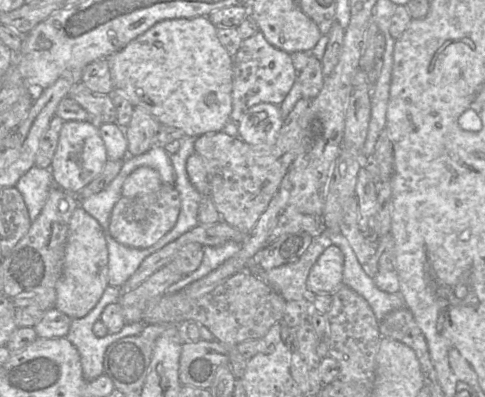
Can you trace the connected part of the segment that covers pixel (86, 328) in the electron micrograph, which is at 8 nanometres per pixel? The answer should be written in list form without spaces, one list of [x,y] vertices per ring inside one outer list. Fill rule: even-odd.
[[[107,286],[96,306],[83,318],[72,319],[66,338],[79,352],[82,374],[86,381],[93,381],[104,373],[103,361],[107,348],[117,340],[138,335],[142,332],[144,323],[127,323],[115,334],[97,337],[93,333],[94,323],[100,319],[104,308],[118,302],[121,288]]]

